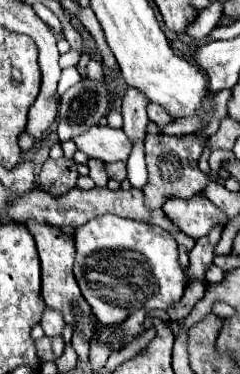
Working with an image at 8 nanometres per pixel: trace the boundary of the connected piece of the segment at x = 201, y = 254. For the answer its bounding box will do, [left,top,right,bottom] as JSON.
[187,225,223,285]

